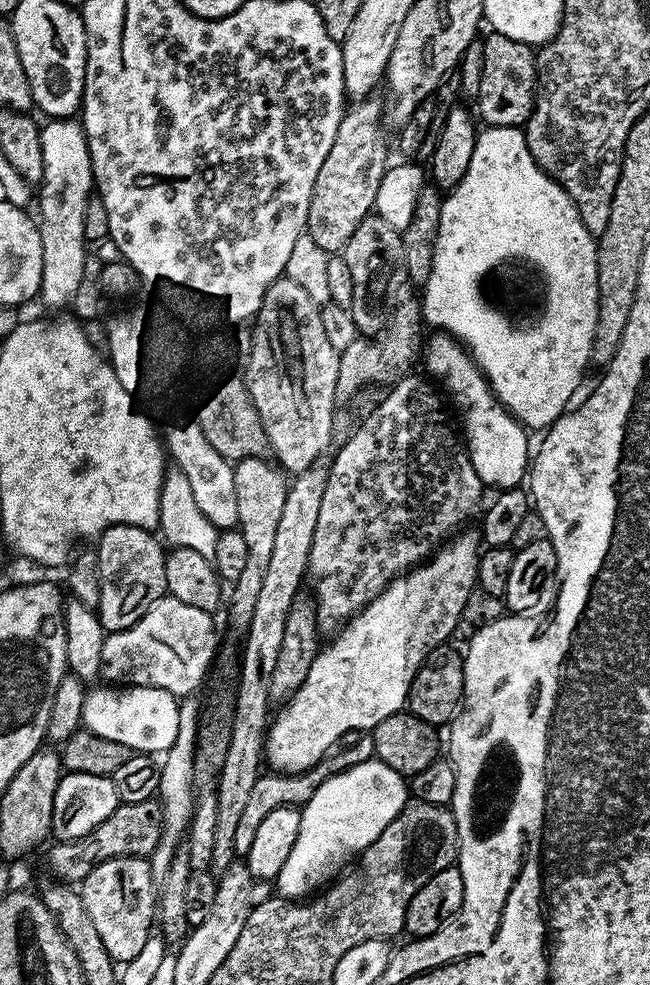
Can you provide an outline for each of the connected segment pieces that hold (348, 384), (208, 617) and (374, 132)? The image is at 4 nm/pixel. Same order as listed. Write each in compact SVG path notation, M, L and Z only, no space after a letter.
M419 299L399 300L395 301L384 327L379 332L367 338L357 338L340 353L336 383L337 401L352 400L363 388L368 388L371 384L391 385L411 369L408 367L415 360L417 363L422 352L422 304Z
M166 594L134 626L105 635L100 675L116 686L161 688L177 698L188 698L213 667L218 651L213 613L188 606Z
M376 98L355 101L345 111L334 138L334 146L330 146L330 154L326 154L326 162L322 162L318 178L314 178L306 235L314 238L314 243L329 254L343 253L354 230L358 230L360 223L376 207L378 186L389 163L388 140L384 137L385 116L385 105L379 104Z

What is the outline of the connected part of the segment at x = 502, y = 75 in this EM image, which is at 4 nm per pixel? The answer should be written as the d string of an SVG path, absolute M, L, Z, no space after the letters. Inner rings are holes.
M489 31L487 35L483 37L480 94L474 101L480 107L479 119L494 128L520 128L527 125L536 106L536 52L533 45L514 42L506 34Z

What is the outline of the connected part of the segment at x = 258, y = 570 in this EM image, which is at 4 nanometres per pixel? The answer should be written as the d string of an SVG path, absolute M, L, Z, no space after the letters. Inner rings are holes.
M247 456L234 464L234 491L238 497L238 527L242 538L246 538L246 566L242 575L231 585L232 597L227 597L228 624L238 634L244 634L250 626L254 606L261 592L262 578L270 566L274 551L274 537L278 522L282 519L282 506L286 506L289 477L271 459L264 456Z

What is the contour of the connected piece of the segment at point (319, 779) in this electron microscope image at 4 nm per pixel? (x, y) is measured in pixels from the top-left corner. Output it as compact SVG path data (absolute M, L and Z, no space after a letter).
M360 734L353 740L356 740L353 744L345 743L343 746L337 747L335 751L321 758L314 767L306 769L305 772L267 774L268 776L260 774L257 781L254 782L254 788L250 793L250 798L247 799L246 807L243 808L238 830L235 831L233 846L235 855L240 858L247 857L250 842L254 842L254 834L258 830L258 826L262 823L262 818L266 818L266 814L270 814L270 810L302 806L312 797L314 790L318 790L318 786L322 786L322 782L326 782L334 774L353 768L361 760L373 759L376 747L371 734Z

